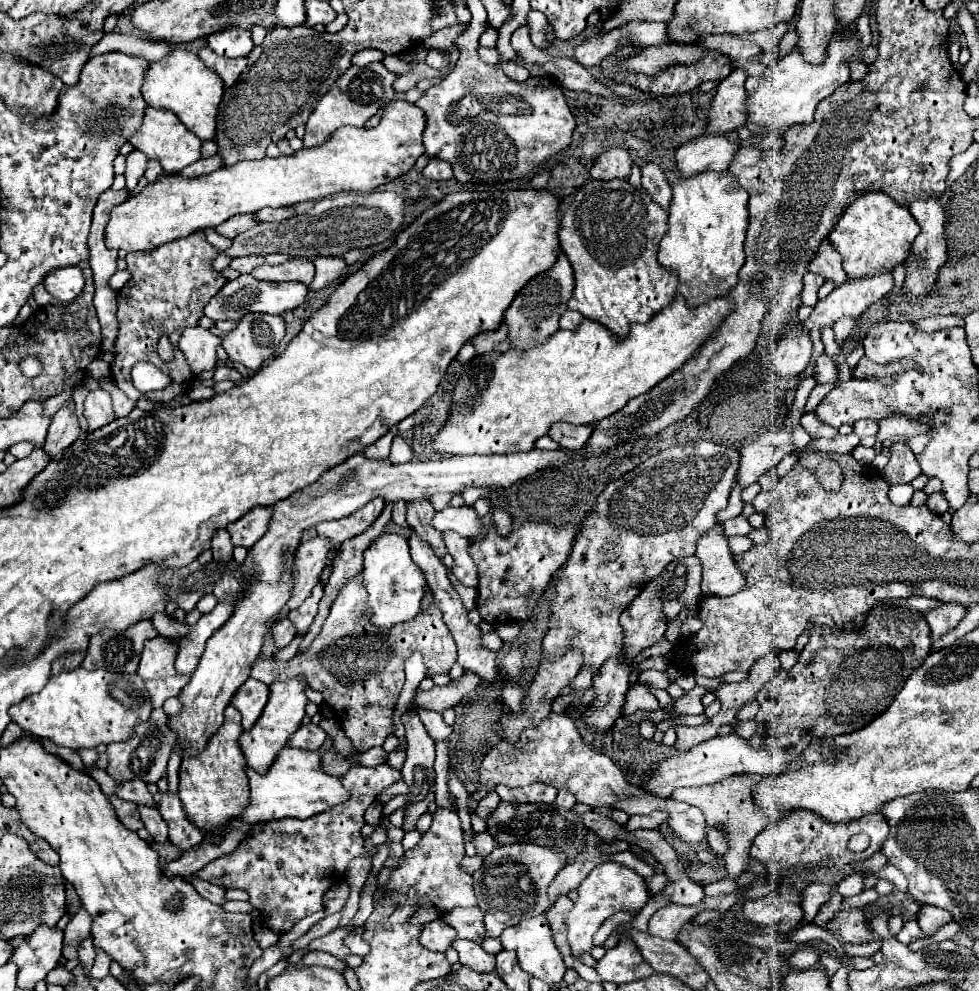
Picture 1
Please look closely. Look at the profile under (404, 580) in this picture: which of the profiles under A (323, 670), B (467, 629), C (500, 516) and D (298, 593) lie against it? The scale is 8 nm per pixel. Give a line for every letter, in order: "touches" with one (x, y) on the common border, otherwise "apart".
A: touches (368, 609)
B: touches (416, 563)
C: apart
D: apart

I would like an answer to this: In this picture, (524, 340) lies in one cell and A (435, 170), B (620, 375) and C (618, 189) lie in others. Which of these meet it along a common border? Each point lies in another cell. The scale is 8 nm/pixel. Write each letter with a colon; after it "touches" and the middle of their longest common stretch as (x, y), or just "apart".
A: apart
B: touches (535, 344)
C: touches (573, 276)

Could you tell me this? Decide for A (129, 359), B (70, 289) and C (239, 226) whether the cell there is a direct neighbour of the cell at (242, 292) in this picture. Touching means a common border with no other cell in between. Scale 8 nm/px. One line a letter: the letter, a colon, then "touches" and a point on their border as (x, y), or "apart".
A: touches (213, 296)
B: apart
C: apart

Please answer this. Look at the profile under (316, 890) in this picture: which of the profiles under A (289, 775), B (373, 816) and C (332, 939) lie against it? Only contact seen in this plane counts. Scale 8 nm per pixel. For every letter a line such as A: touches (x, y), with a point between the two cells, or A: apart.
A: touches (316, 813)
B: touches (366, 809)
C: apart

